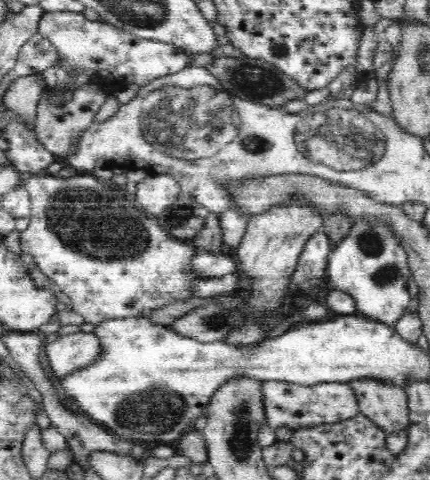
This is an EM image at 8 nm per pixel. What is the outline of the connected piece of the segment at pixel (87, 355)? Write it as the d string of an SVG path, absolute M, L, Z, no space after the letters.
M75 332L43 344L53 375L59 379L87 366L100 354L99 340L92 332Z

